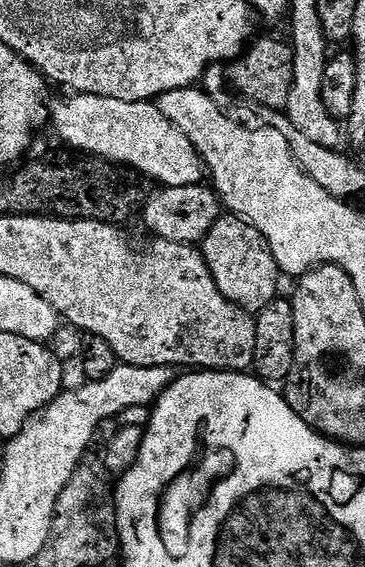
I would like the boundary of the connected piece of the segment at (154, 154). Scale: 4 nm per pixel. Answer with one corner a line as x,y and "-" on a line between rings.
69,94
66,100
61,100
51,108
51,124
57,131
57,136
66,144
66,149
77,154
88,154
99,160
108,160
125,170
132,170
140,174
146,181
158,180
158,185
167,188
191,186
200,184
203,180
203,165
201,156
191,146
187,134
179,130
157,109
156,103
144,100
143,102
123,102
119,98
103,98
102,96
87,96
84,94

